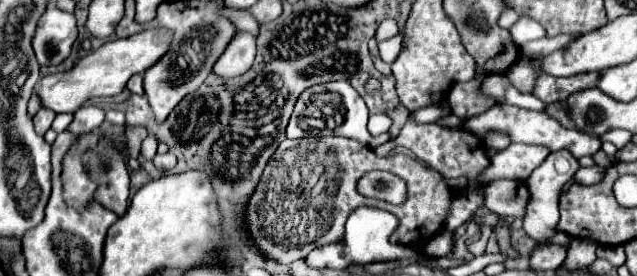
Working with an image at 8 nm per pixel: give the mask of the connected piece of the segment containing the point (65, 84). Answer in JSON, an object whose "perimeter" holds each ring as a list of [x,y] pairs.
{"perimeter":[[[150,29],[128,39],[104,43],[98,49],[92,49],[88,55],[84,55],[72,69],[44,75],[36,85],[36,95],[44,109],[52,109],[54,113],[76,113],[92,97],[108,97],[122,93],[122,89],[134,73],[144,73],[150,65],[154,65],[154,61],[160,55],[166,53],[170,41],[172,31]]]}

